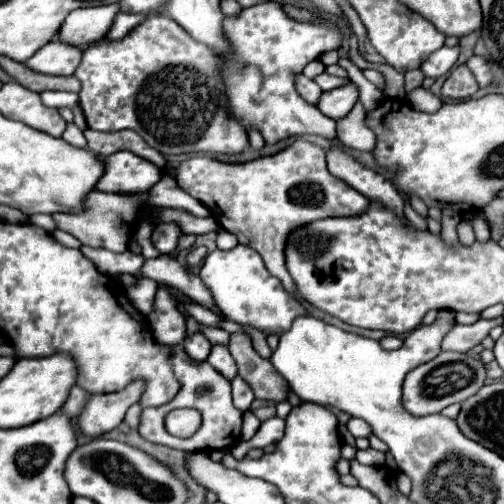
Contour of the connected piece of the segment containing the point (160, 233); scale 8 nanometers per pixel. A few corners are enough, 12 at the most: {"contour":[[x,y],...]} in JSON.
{"contour":[[174,222],[156,226],[152,242],[162,254],[178,248],[182,230]]}

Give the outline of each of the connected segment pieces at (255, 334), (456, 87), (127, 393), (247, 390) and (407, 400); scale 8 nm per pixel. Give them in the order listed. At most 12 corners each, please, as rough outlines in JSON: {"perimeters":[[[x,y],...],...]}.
{"perimeters":[[[243,326],[251,337],[253,347],[264,359],[272,351],[266,336],[250,326]],[[462,64],[446,78],[440,92],[462,100],[478,90],[474,74]],[[144,382],[116,394],[90,396],[78,416],[86,436],[110,432],[140,400]],[[240,376],[232,380],[234,406],[242,412],[254,400],[250,388]],[[440,352],[404,380],[404,408],[438,414],[474,396],[484,364]]]}

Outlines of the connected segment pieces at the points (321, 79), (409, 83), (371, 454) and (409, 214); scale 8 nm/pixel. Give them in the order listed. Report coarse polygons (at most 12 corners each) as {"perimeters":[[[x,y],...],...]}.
{"perimeters":[[[322,72],[314,78],[322,90],[346,84],[348,78],[336,78]],[[410,70],[406,76],[406,94],[418,88],[424,80],[420,70]],[[374,448],[358,450],[356,460],[368,466],[384,466],[386,456]],[[410,202],[404,204],[404,214],[418,230],[426,230],[426,218],[414,212]]]}

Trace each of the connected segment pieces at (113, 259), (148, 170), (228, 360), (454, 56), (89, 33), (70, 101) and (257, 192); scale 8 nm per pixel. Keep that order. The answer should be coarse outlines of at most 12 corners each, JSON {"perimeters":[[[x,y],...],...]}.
{"perimeters":[[[82,246],[82,254],[106,276],[142,278],[144,258]],[[132,152],[102,160],[104,192],[148,192],[162,168]],[[214,344],[208,356],[220,374],[228,380],[238,372],[228,346]],[[442,46],[420,66],[426,78],[440,78],[458,60],[458,46]],[[120,4],[82,8],[60,28],[66,44],[88,46],[108,34]],[[42,92],[44,106],[70,106],[76,124],[86,128],[78,94],[74,92]],[[318,144],[226,164],[194,156],[176,182],[262,256],[288,292],[284,240],[370,204]]]}

